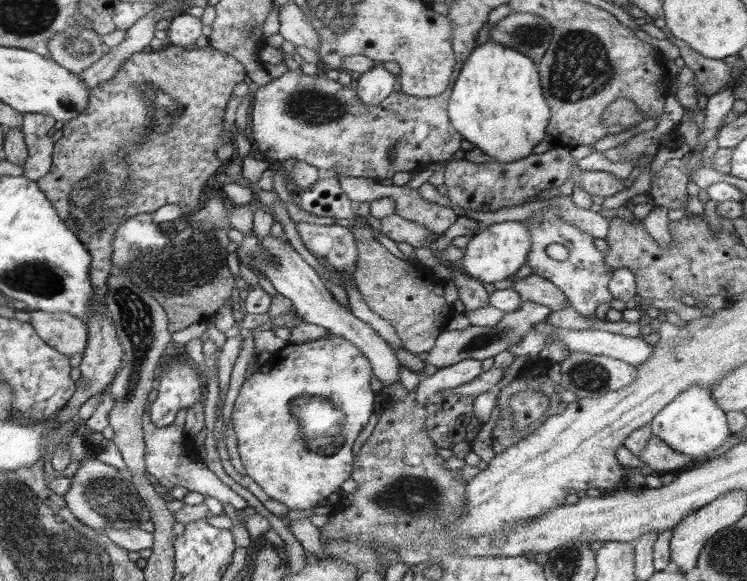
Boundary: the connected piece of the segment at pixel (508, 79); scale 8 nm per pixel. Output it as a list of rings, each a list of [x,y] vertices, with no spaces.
[[[483,42],[473,48],[455,80],[449,86],[449,120],[463,140],[475,144],[495,162],[515,162],[531,154],[531,148],[545,136],[549,104],[543,98],[537,64],[499,42]]]

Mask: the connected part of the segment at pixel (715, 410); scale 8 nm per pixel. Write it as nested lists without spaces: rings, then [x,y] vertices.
[[[699,386],[681,392],[681,396],[677,396],[661,412],[657,412],[657,416],[649,422],[649,430],[653,432],[655,438],[663,440],[671,448],[671,452],[679,452],[683,454],[683,458],[689,458],[687,462],[691,464],[707,462],[709,452],[717,450],[725,442],[725,438],[731,436],[725,412],[715,404],[709,388],[699,388]]]

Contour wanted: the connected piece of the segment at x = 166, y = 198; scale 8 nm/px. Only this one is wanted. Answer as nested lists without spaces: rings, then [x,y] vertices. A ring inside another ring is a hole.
[[[177,46],[159,52],[143,50],[141,54],[131,54],[113,78],[93,86],[89,106],[81,116],[63,122],[61,138],[53,144],[51,170],[35,182],[49,198],[49,204],[57,208],[61,220],[65,220],[81,238],[81,244],[89,248],[89,256],[93,256],[91,282],[101,300],[107,292],[107,278],[113,272],[111,244],[121,222],[137,214],[155,214],[167,204],[177,206],[181,218],[197,214],[205,182],[219,166],[213,146],[221,132],[225,104],[231,98],[233,86],[245,78],[245,66],[239,60],[211,46],[203,50],[183,50]],[[143,124],[149,124],[149,130],[143,130]]]

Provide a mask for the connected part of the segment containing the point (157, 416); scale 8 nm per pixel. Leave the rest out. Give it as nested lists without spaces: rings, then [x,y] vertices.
[[[177,360],[159,368],[157,382],[157,398],[149,406],[149,418],[157,428],[169,428],[181,410],[199,402],[199,376],[189,368],[189,360]]]

